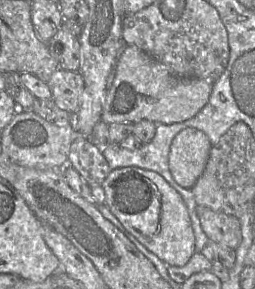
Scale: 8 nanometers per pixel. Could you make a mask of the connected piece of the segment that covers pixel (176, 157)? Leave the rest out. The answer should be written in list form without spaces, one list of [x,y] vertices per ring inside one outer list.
[[[185,128],[172,141],[169,168],[175,181],[183,188],[192,189],[207,165],[212,144],[203,131]]]

